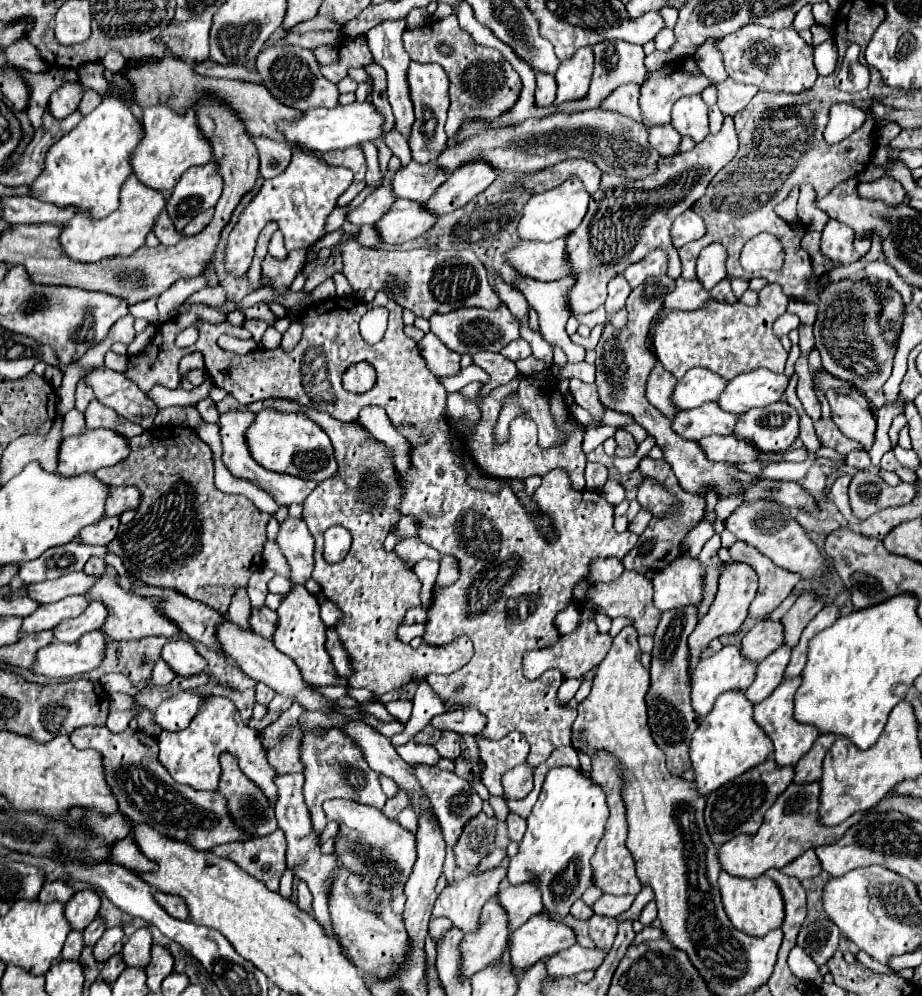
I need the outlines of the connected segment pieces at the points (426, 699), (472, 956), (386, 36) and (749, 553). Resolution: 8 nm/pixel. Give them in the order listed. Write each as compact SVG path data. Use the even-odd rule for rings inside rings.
M414 676L412 681L418 682L418 689L416 690L416 694L414 694L414 700L412 700L412 702L414 702L412 718L410 718L408 724L404 726L404 732L400 732L400 734L396 734L396 736L390 738L390 742L392 742L394 746L402 746L402 744L410 742L418 732L422 732L422 730L430 724L430 720L432 720L434 716L440 716L440 714L444 714L444 712L450 710L450 708L436 696L436 692L426 684L424 678L416 678L416 676Z
M488 900L478 918L478 930L462 938L460 962L462 978L470 980L476 972L502 960L502 952L508 942L508 924L504 924L504 912Z
M398 18L398 20L384 20L380 22L378 26L370 28L366 32L366 38L368 38L368 48L374 56L374 62L380 64L384 70L386 70L386 80L388 80L388 102L392 106L392 112L394 112L394 118L396 118L396 128L408 138L408 132L410 132L410 126L412 126L412 100L410 100L410 88L408 88L408 80L406 80L406 72L408 72L408 66L410 66L410 56L406 54L404 46L402 46L402 32L406 28L406 22L404 18Z
M736 542L730 548L730 554L738 562L744 562L750 568L754 568L754 572L758 574L760 588L750 606L750 616L768 616L788 598L788 594L794 590L801 579L799 574L776 566L772 560L758 554L752 546L744 542Z

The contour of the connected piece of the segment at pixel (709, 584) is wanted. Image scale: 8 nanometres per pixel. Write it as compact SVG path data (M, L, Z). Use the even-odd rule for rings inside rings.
M715 534L703 547L698 556L705 571L704 577L704 598L698 607L698 620L700 620L709 610L718 588L718 579L722 571L723 561L717 557L717 552L721 548L721 540Z

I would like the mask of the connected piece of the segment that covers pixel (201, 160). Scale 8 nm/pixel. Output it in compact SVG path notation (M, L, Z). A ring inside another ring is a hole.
M156 104L144 110L142 120L142 140L130 156L132 174L148 188L158 190L162 194L170 194L180 176L192 166L204 166L212 160L212 148L200 140L200 132L196 132L196 114L188 110L184 116L170 112L166 104Z

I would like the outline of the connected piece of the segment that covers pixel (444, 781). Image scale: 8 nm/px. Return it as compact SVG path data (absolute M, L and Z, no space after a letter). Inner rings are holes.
M414 766L416 770L416 778L420 780L422 788L426 790L428 798L432 800L432 808L438 816L440 828L444 830L444 842L446 842L446 862L444 862L444 876L448 880L454 878L454 868L456 868L456 858L454 858L454 846L460 838L460 832L464 830L464 826L476 818L482 812L482 798L476 794L476 790L460 776L456 776L454 772L444 772L438 770L436 766Z

